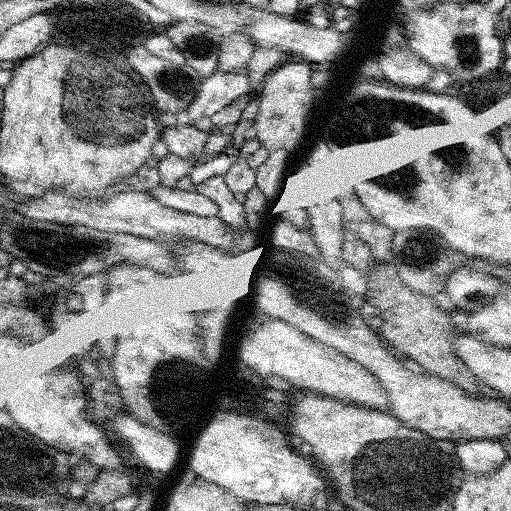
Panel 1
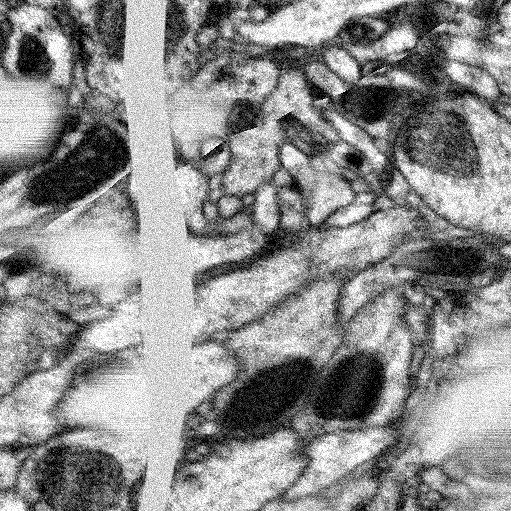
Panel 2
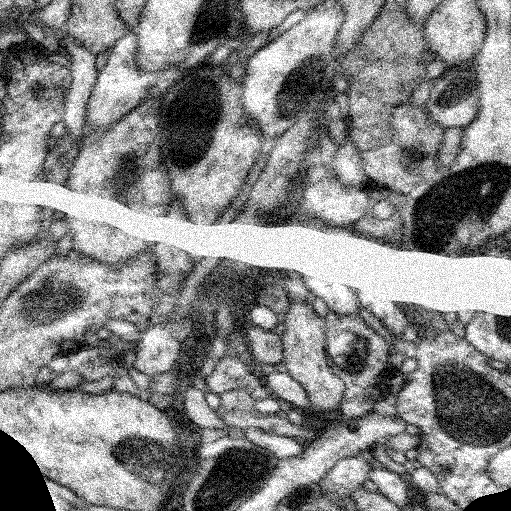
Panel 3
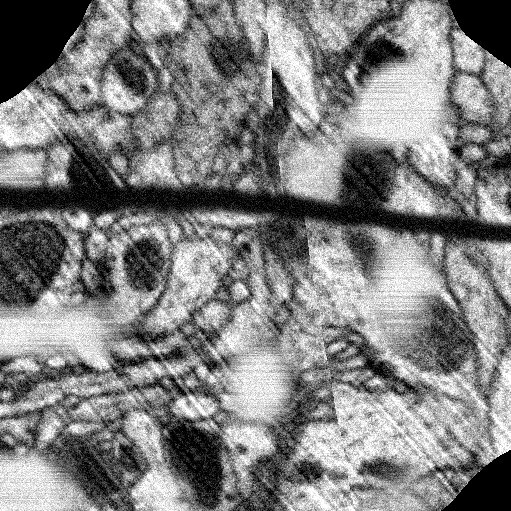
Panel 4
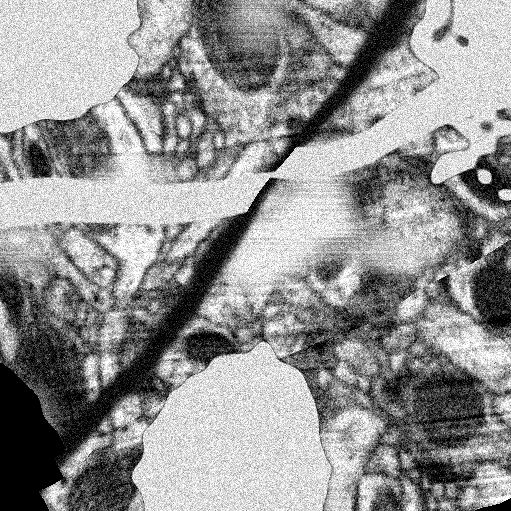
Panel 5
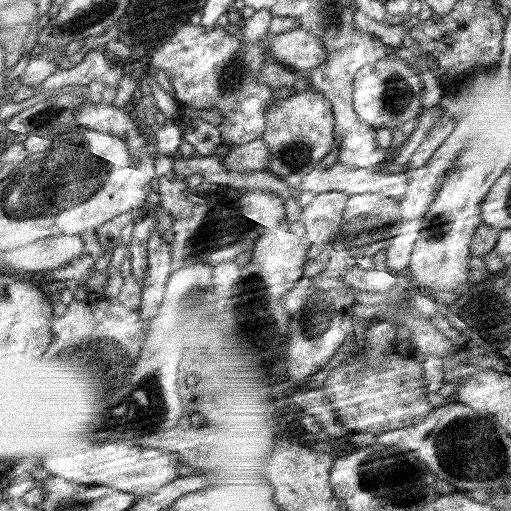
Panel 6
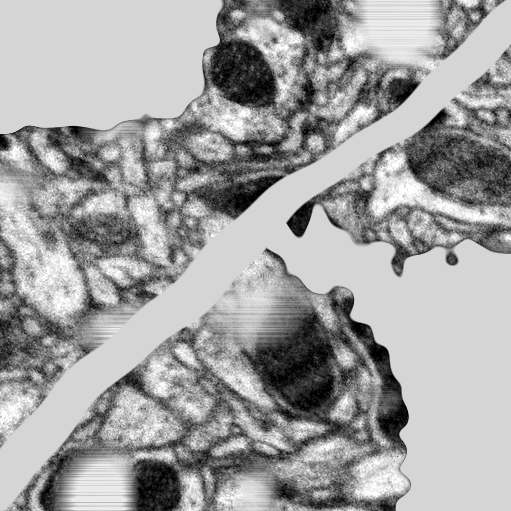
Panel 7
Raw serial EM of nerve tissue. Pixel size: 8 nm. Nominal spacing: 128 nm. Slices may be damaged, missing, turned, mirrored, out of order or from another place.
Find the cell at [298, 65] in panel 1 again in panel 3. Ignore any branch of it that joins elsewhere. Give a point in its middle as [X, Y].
[304, 339]

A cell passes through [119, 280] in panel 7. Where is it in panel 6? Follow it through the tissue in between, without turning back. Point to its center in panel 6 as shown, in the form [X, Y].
[381, 280]

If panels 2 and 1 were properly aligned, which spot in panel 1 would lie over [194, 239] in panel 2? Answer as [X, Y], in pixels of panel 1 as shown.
[307, 228]

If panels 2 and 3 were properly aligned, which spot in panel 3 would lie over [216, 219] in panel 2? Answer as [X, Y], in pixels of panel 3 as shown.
[311, 299]

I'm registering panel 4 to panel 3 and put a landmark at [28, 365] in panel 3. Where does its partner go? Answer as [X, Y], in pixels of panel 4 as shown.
[421, 396]

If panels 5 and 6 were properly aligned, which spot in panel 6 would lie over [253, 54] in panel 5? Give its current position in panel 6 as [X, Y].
[111, 369]

